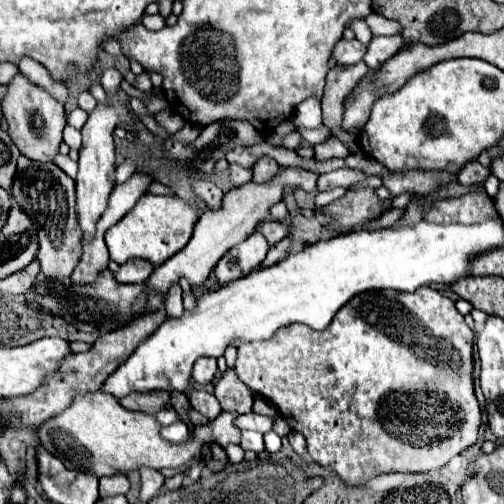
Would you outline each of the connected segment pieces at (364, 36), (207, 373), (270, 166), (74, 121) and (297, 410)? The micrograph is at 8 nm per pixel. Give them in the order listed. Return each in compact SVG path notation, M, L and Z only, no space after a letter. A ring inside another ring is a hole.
M359 20L359 22L353 22L351 24L351 28L355 30L355 36L357 36L357 40L359 42L363 42L363 44L367 44L369 40L371 40L371 30L369 30L369 26L365 24L365 20Z
M199 358L193 364L193 380L197 380L199 384L209 384L215 376L215 370L217 370L215 358Z
M265 156L265 158L257 160L257 164L253 166L253 180L261 184L265 180L271 180L271 176L275 176L277 172L279 172L279 164L273 158Z
M75 108L69 116L67 116L67 124L69 126L73 126L73 128L77 128L77 130L81 130L87 121L89 114L81 108Z
M421 286L413 294L397 292L397 290L371 290L371 292L357 294L335 314L333 322L325 330L313 330L305 324L289 324L285 328L279 328L269 340L241 344L237 348L235 372L241 378L241 382L245 382L249 388L253 388L263 398L275 404L281 416L289 422L291 430L297 430L307 438L307 456L313 462L321 466L333 466L335 474L345 484L353 486L385 472L427 472L433 468L441 468L453 456L477 444L479 428L481 428L481 408L473 390L473 356L471 354L473 354L473 330L465 324L453 300L445 298L441 292L429 286ZM433 392L443 394L445 402L435 400L431 396Z

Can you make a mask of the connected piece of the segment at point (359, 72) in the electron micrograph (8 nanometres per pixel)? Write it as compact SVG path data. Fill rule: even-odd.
M363 60L353 66L337 64L327 74L327 84L325 84L325 94L323 94L322 122L330 129L331 135L339 138L351 153L356 153L359 147L355 142L355 136L341 128L343 102L345 92L349 92L349 88L353 88L353 84L361 80L361 76L365 76L367 72L369 68Z

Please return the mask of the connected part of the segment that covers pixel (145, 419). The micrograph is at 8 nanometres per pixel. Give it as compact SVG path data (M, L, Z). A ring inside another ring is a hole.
M77 392L73 396L73 402L69 408L65 408L59 416L49 418L41 428L37 430L39 442L43 448L47 448L51 454L61 458L67 468L71 470L89 470L95 476L113 476L117 472L127 474L129 470L137 470L139 466L149 466L155 470L163 468L179 468L181 464L187 464L201 448L203 444L217 442L219 446L227 444L239 444L239 428L235 428L233 420L237 418L237 412L223 410L215 420L211 420L205 426L197 426L191 434L189 444L169 444L159 436L161 426L157 420L143 412L131 412L125 410L113 394L107 392Z

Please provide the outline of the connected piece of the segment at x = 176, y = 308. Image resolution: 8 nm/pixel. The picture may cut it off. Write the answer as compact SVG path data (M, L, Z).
M173 286L165 298L165 310L167 314L171 316L181 316L185 310L183 310L183 300L181 300L181 288L179 286Z

